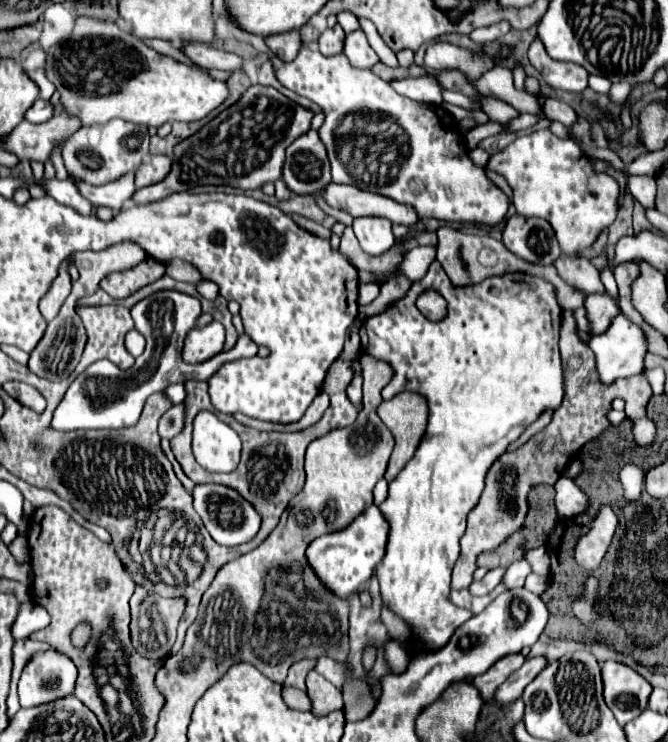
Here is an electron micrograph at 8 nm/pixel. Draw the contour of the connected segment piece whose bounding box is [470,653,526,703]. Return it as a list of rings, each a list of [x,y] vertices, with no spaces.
[[[512,653],[508,657],[502,657],[500,661],[496,661],[496,665],[492,665],[492,669],[478,675],[470,683],[476,685],[476,689],[480,689],[480,697],[484,697],[484,703],[492,703],[496,689],[506,681],[510,673],[520,669],[524,661],[526,657],[522,653]]]

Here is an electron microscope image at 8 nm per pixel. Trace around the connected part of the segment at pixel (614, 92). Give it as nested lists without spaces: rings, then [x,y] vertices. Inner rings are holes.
[[[614,83],[612,89],[610,89],[610,97],[612,97],[612,103],[616,105],[624,105],[624,101],[628,99],[632,91],[632,85],[624,85],[624,83]]]

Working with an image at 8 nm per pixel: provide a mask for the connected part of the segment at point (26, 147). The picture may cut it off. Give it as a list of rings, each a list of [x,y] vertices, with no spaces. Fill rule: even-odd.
[[[56,113],[54,119],[34,125],[28,121],[22,121],[10,137],[2,143],[6,151],[16,153],[20,159],[36,159],[36,161],[50,161],[54,147],[64,147],[66,139],[80,129],[80,121],[72,117],[70,113]]]

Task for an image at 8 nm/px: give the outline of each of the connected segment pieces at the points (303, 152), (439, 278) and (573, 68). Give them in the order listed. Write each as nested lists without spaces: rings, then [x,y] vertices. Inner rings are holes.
[[[314,129],[300,135],[288,147],[282,179],[290,191],[300,195],[320,193],[332,181],[326,147]]]
[[[434,261],[430,267],[428,267],[428,273],[418,279],[412,289],[408,291],[408,295],[396,303],[392,303],[386,311],[382,311],[380,315],[374,315],[370,317],[364,325],[362,325],[362,353],[368,353],[376,359],[382,359],[386,363],[392,365],[394,369],[394,379],[384,387],[382,391],[382,399],[390,399],[394,397],[396,393],[402,393],[402,391],[414,391],[414,393],[420,393],[422,397],[426,397],[428,401],[428,407],[430,407],[430,417],[428,417],[428,425],[426,425],[426,431],[420,439],[420,445],[418,445],[418,451],[414,453],[414,457],[406,463],[406,467],[396,475],[396,479],[390,483],[390,489],[388,489],[388,497],[386,501],[380,505],[384,517],[388,519],[390,523],[390,537],[388,537],[388,547],[386,547],[386,557],[382,559],[382,565],[376,567],[376,575],[378,575],[378,581],[380,581],[380,591],[382,591],[382,599],[384,603],[394,611],[398,613],[410,627],[412,631],[416,633],[416,643],[414,647],[420,647],[420,649],[426,649],[426,651],[434,651],[434,649],[440,649],[448,643],[448,639],[452,637],[452,633],[472,617],[470,611],[466,609],[460,609],[456,605],[450,603],[448,599],[448,593],[450,593],[450,575],[452,575],[452,569],[454,569],[454,563],[460,555],[460,537],[464,535],[464,529],[466,529],[466,515],[470,513],[470,509],[478,503],[482,491],[484,491],[484,477],[486,477],[486,471],[490,469],[490,465],[506,451],[506,447],[510,443],[514,443],[522,431],[532,423],[536,421],[536,417],[540,417],[540,413],[548,411],[548,409],[558,409],[560,407],[560,401],[564,397],[564,377],[562,377],[562,361],[560,361],[560,351],[558,351],[558,337],[560,337],[560,323],[562,323],[562,307],[558,305],[556,301],[556,289],[552,283],[548,283],[546,279],[542,277],[536,277],[536,275],[528,275],[528,273],[506,273],[506,275],[492,275],[488,279],[484,279],[480,285],[474,285],[474,287],[452,287],[452,283],[448,281],[448,275],[444,273],[442,265],[438,261]],[[426,289],[434,289],[438,291],[446,301],[448,301],[448,315],[442,319],[442,321],[428,321],[416,307],[416,297],[426,291]]]
[[[538,39],[530,45],[528,59],[540,71],[542,79],[554,89],[582,93],[588,87],[588,71],[582,65],[550,59],[544,51],[544,45]]]

